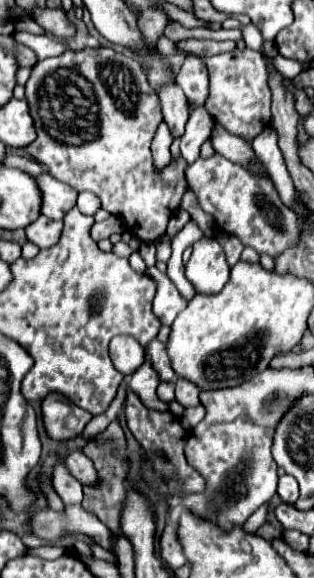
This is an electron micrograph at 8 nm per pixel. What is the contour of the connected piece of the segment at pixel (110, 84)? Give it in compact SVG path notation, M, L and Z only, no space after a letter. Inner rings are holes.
M95 47L95 49L81 49L81 51L65 51L59 57L51 57L51 59L43 59L33 67L33 73L25 85L25 99L29 103L29 111L31 117L35 121L35 131L37 131L37 139L25 147L21 147L23 153L27 153L29 157L33 157L35 161L43 163L49 171L49 175L53 175L57 181L71 185L75 191L93 191L97 197L101 197L101 207L117 217L121 217L125 221L125 229L133 235L137 235L141 241L155 241L159 237L165 235L167 229L167 221L171 219L171 213L177 211L181 207L183 195L189 189L187 181L185 181L185 169L187 169L187 161L183 161L183 157L179 155L177 159L173 159L165 169L155 171L153 167L153 157L151 157L151 139L153 133L159 125L159 101L157 101L157 93L151 89L149 79L147 79L147 71L143 69L143 65L139 61L135 61L133 57L127 57L119 51L113 51L111 47Z

